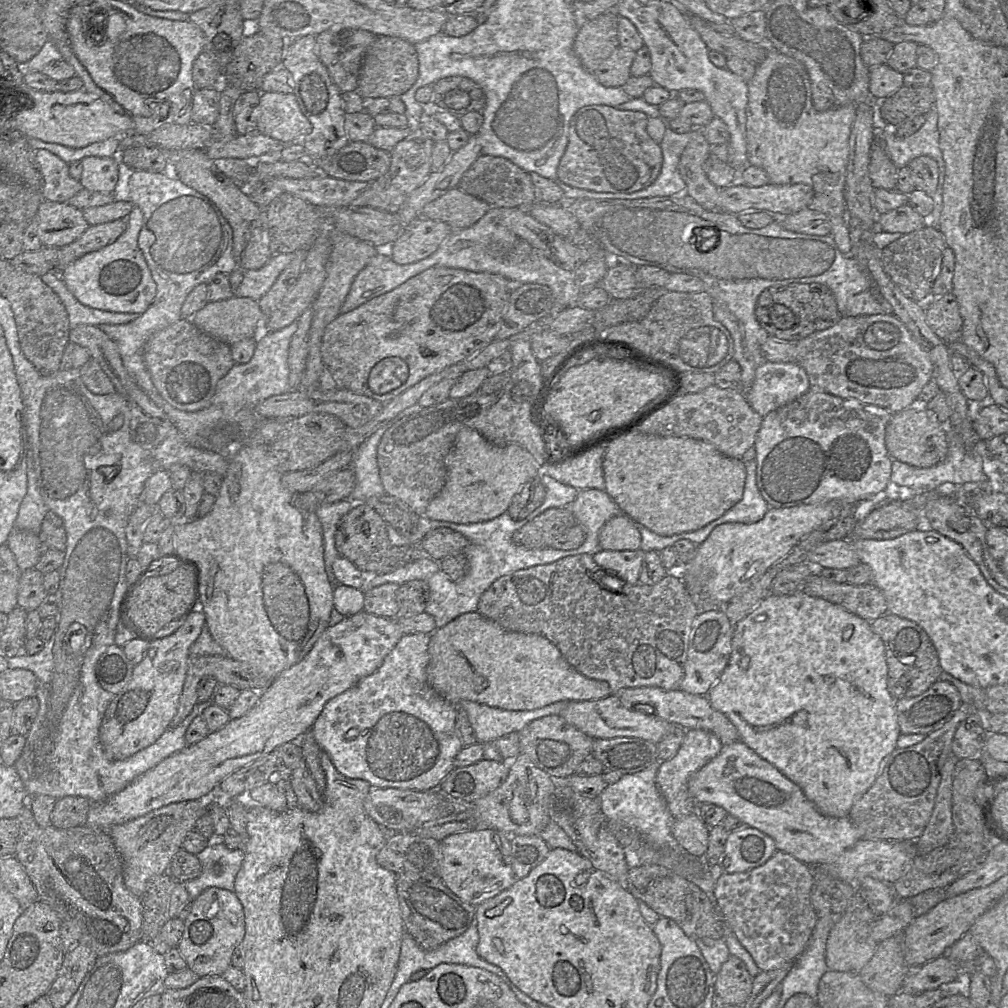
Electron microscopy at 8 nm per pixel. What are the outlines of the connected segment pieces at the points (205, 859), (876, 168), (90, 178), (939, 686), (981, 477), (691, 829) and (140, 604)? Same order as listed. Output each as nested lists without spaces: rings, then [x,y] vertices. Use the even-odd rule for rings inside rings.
[[[215,838],[209,840],[196,857],[201,863],[202,872],[197,878],[184,882],[191,900],[209,887],[234,892],[235,878],[245,857],[242,849],[229,849],[222,840]]]
[[[882,139],[873,140],[869,164],[869,177],[874,189],[896,190],[899,169],[887,156]]]
[[[90,156],[82,161],[80,183],[84,189],[112,193],[117,186],[120,173],[120,160],[117,157]]]
[[[938,680],[922,694],[895,702],[901,734],[925,734],[940,729],[961,705],[960,694],[949,682]]]
[[[947,429],[947,440],[948,440],[948,452],[947,452],[947,455],[946,455],[945,459],[942,462],[940,462],[939,464],[934,465],[932,467],[928,467],[928,468],[917,468],[917,467],[908,465],[906,463],[900,462],[898,460],[892,460],[890,480],[892,482],[898,484],[899,486],[908,487],[909,489],[912,489],[912,490],[915,490],[915,491],[934,491],[940,485],[945,484],[945,483],[952,483],[955,486],[959,487],[959,493],[977,492],[978,489],[997,489],[997,488],[988,488],[989,486],[992,485],[992,483],[989,480],[987,480],[986,475],[983,472],[984,457],[986,457],[988,455],[988,449],[986,447],[985,441],[978,440],[978,442],[975,445],[973,445],[971,448],[967,448],[964,445],[964,443],[962,442],[962,439],[960,438],[960,436],[954,430],[949,430],[949,429]]]
[[[697,812],[674,819],[672,834],[690,854],[703,858],[708,849],[710,828]]]
[[[184,565],[168,574],[147,577],[127,601],[127,614],[134,627],[146,634],[156,634],[191,604],[197,592],[198,578],[197,565]]]

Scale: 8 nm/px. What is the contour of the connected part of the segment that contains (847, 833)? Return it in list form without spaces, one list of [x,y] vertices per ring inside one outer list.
[[[741,741],[722,745],[719,754],[689,778],[688,792],[697,804],[721,806],[728,814],[770,836],[775,841],[777,850],[791,854],[811,867],[835,862],[844,851],[860,840],[860,835],[849,817],[835,818],[821,814],[797,784]]]

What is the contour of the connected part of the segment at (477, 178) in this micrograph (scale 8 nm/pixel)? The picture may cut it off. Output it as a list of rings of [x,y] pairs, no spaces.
[[[480,155],[463,174],[458,188],[483,200],[491,208],[529,207],[537,201],[537,193],[530,173],[510,160],[498,156]]]

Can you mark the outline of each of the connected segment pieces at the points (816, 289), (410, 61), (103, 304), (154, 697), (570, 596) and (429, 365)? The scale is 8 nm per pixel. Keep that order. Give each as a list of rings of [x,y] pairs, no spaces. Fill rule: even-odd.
[[[820,283],[773,286],[758,297],[755,316],[769,337],[796,343],[811,334],[834,326],[840,314],[834,293]]]
[[[377,36],[366,50],[359,73],[357,92],[366,101],[398,96],[407,92],[418,78],[418,57],[415,46],[392,36]]]
[[[134,206],[124,233],[112,244],[90,252],[69,264],[61,273],[68,290],[83,305],[111,312],[142,314],[153,302],[156,283],[138,246],[143,214]]]
[[[200,605],[174,633],[149,641],[148,650],[135,665],[131,680],[114,695],[102,719],[99,736],[109,760],[127,759],[153,744],[169,728],[185,681],[189,649],[205,624],[205,614]]]
[[[585,553],[585,554],[579,554],[579,555],[574,555],[574,556],[568,556],[568,557],[562,558],[560,560],[557,560],[553,563],[550,563],[550,564],[537,565],[537,566],[533,566],[530,568],[526,568],[526,569],[520,569],[520,570],[517,570],[511,574],[508,574],[508,575],[505,575],[505,576],[498,578],[480,596],[480,599],[478,602],[478,607],[477,607],[477,612],[480,613],[481,615],[483,615],[484,617],[494,621],[495,623],[497,623],[499,626],[501,626],[502,628],[504,628],[506,630],[513,631],[513,632],[534,633],[534,634],[539,634],[541,636],[544,636],[545,638],[547,638],[550,642],[552,642],[559,649],[559,651],[561,652],[562,656],[566,659],[566,661],[572,667],[574,667],[579,673],[581,673],[582,675],[584,675],[587,678],[590,678],[590,679],[607,682],[609,684],[611,691],[612,691],[612,694],[617,694],[626,688],[638,688],[638,687],[657,687],[657,688],[661,688],[664,690],[679,689],[680,683],[681,683],[683,675],[684,675],[684,666],[685,666],[685,662],[686,662],[687,655],[688,655],[690,633],[691,633],[693,621],[700,612],[699,607],[696,605],[693,598],[688,593],[688,591],[684,585],[684,582],[681,580],[679,574],[677,574],[676,572],[668,572],[667,575],[660,582],[658,582],[654,585],[644,585],[644,584],[637,583],[635,585],[624,584],[624,587],[621,587],[621,585],[617,584],[614,581],[614,579],[612,578],[613,576],[618,577],[618,574],[611,574],[611,573],[608,574],[608,571],[606,569],[598,566],[595,563],[592,555],[590,555],[590,554]]]
[[[431,267],[410,278],[390,292],[375,297],[350,312],[339,314],[326,327],[323,334],[321,355],[325,368],[320,376],[319,387],[325,391],[342,387],[356,394],[380,401],[383,404],[390,402],[424,378],[474,356],[494,341],[506,312],[512,287],[513,284],[507,278],[499,274],[472,272],[447,267]]]

